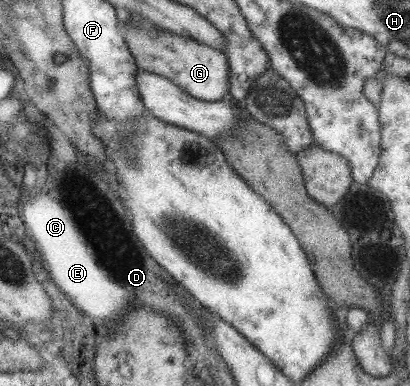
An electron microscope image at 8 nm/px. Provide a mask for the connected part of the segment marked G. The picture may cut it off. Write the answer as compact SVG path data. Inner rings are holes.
M119 16L119 20L118 30L139 69L164 76L197 100L220 101L229 95L228 63L222 51L202 42L196 42L192 38L177 36L154 26L146 31L136 29L128 20L124 20L123 16Z

